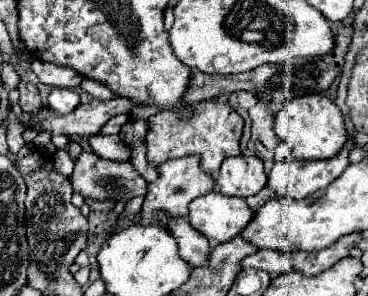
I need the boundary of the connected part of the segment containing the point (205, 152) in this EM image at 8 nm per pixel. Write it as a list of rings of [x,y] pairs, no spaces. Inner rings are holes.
[[[201,101],[191,109],[191,117],[181,119],[177,115],[155,115],[155,119],[151,119],[151,133],[147,137],[147,163],[157,169],[169,159],[197,155],[201,157],[201,169],[207,175],[217,175],[223,159],[239,155],[241,131],[243,119],[227,103],[215,105],[213,101]]]

